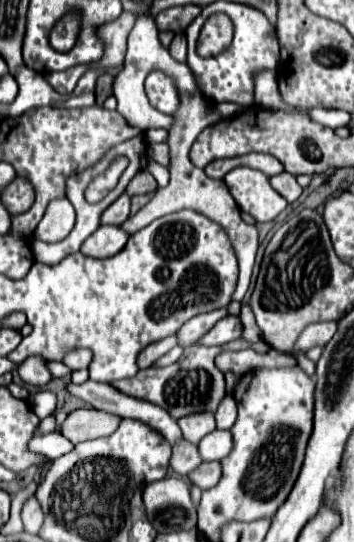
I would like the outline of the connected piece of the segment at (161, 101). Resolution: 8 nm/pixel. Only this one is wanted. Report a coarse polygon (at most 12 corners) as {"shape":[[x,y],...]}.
{"shape":[[160,71],[144,89],[154,109],[170,115],[178,107],[174,83]]}

